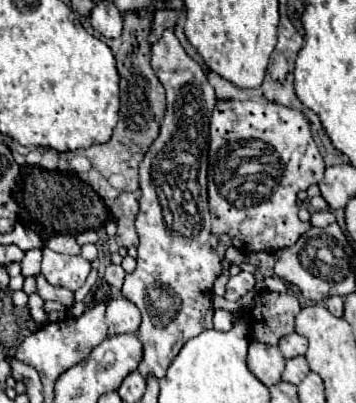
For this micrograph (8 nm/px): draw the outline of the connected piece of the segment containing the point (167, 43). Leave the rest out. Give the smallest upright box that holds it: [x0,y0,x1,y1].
[123,29,231,379]

